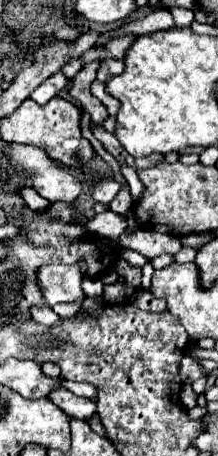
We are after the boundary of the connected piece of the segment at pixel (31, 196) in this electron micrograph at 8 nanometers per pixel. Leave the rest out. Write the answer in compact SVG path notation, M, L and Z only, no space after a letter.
M20 187L20 197L26 201L26 205L30 207L30 209L44 209L46 205L50 205L44 197L38 197L38 193L32 189L32 187Z

